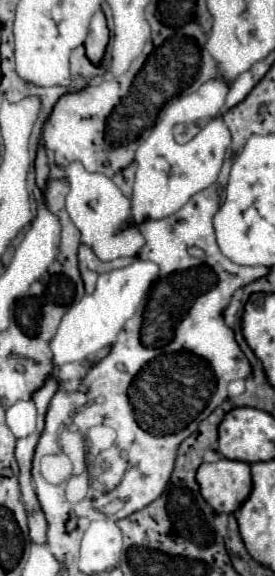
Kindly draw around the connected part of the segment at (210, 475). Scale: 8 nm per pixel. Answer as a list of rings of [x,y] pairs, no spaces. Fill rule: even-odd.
[[[227,458],[201,464],[197,470],[197,482],[203,498],[213,506],[213,510],[225,514],[239,510],[253,490],[251,466],[247,462],[235,462]]]

